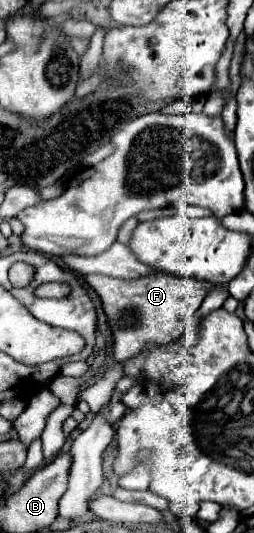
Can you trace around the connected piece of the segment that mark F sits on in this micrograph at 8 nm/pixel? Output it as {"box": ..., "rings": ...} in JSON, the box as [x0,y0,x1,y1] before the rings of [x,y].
{"box":[86,274,210,362],"rings":[[[90,274],[86,276],[86,282],[102,298],[114,336],[114,358],[118,362],[136,356],[150,344],[168,344],[178,340],[184,330],[192,326],[210,286],[208,282],[192,282],[192,278],[176,278],[174,274],[150,274],[138,280]]]}

